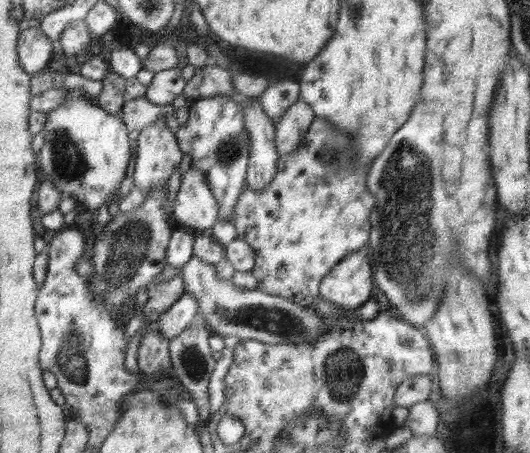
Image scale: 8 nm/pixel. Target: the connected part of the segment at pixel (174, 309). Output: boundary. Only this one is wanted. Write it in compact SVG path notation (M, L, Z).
M185 292L161 317L160 328L156 329L165 339L173 339L183 332L194 319L199 303L195 295Z

